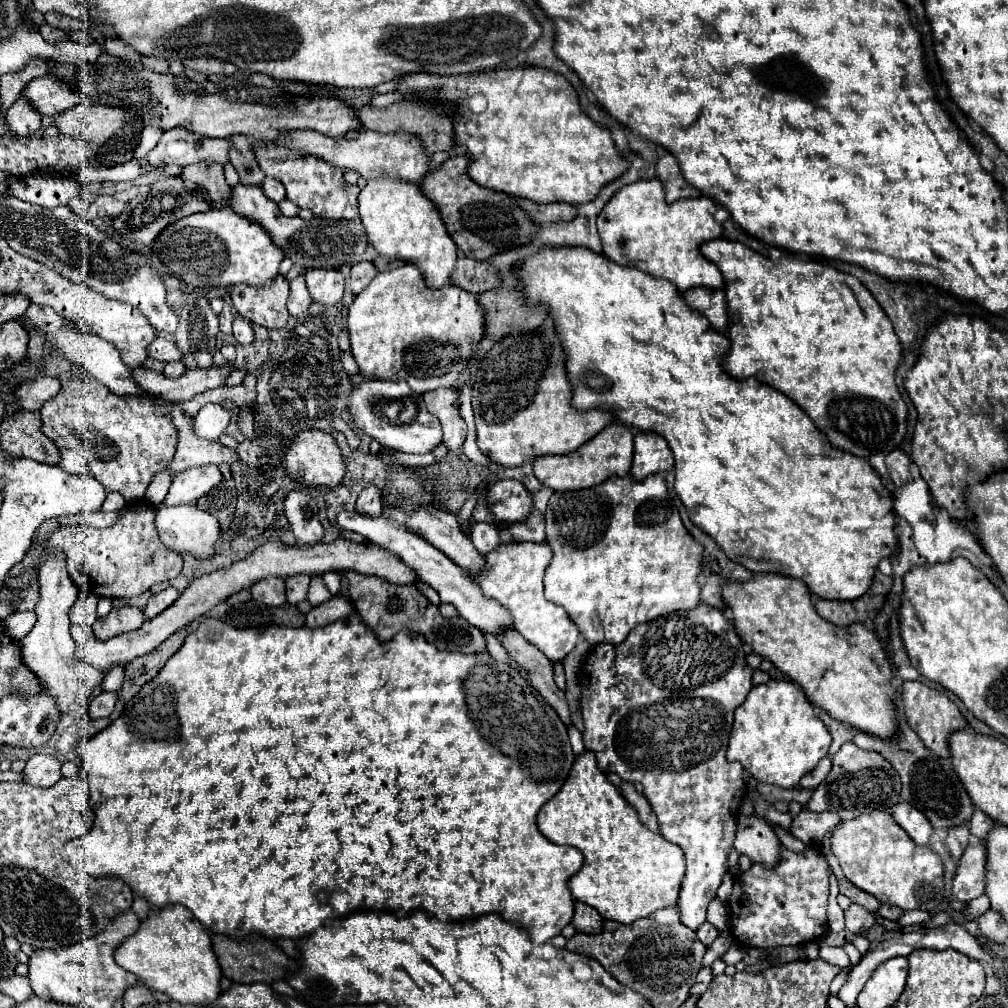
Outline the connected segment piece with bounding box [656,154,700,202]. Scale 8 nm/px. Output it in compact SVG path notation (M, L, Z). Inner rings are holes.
M666 154L666 156L660 156L656 160L656 178L662 182L664 186L664 194L666 194L666 202L676 202L676 200L682 200L686 196L698 196L700 192L696 188L692 188L690 184L686 186L686 180L682 178L680 170L678 170L678 164L676 160Z

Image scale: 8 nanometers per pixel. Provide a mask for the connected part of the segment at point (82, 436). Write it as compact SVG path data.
M60 374L56 376L62 384L62 390L44 402L40 410L42 418L42 434L50 438L56 448L72 448L72 450L84 450L90 460L92 474L106 486L110 492L120 492L126 500L138 500L144 498L144 488L148 488L152 476L166 468L176 452L178 434L176 426L172 424L172 416L166 414L170 410L170 402L158 396L118 396L104 388L104 384L96 380L84 380L76 374Z

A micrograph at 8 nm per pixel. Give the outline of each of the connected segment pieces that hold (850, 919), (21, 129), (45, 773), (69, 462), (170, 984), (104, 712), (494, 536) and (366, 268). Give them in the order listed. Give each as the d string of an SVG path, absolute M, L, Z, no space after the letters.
M856 904L848 906L848 910L844 912L844 918L846 918L846 930L852 934L860 934L874 924L874 914Z
M16 100L6 112L6 126L12 136L34 136L40 130L40 120L26 100Z
M34 754L30 756L30 760L26 762L24 768L24 782L38 786L38 788L50 788L52 784L56 784L62 778L60 772L62 764L48 754Z
M60 450L60 456L62 456L60 466L62 466L66 472L70 472L70 474L86 474L86 472L88 472L86 460L78 458L76 452L72 452L72 450Z
M168 906L158 912L152 912L136 936L130 936L118 950L116 962L134 972L148 988L164 992L178 1004L198 1004L206 1006L218 1000L220 996L220 966L212 950L210 932L188 912L184 906Z
M102 692L100 696L92 698L92 700L90 700L90 716L92 716L92 720L110 716L112 710L114 710L116 698L118 698L116 692Z
M476 522L472 526L470 540L472 540L472 544L476 544L476 550L484 556L484 554L488 554L500 546L500 530L496 528L496 524Z
M360 262L350 270L350 290L352 294L360 294L376 276L376 268L372 262Z

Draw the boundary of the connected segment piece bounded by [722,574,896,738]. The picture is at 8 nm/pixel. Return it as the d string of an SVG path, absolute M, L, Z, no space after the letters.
M756 574L746 582L728 582L726 586L722 586L722 598L724 604L732 610L732 624L742 642L750 644L752 652L756 652L764 660L770 660L794 684L798 684L814 706L826 710L832 718L868 734L880 738L892 738L896 734L896 712L892 704L896 692L890 686L890 660L872 630L866 630L862 624L828 624L828 620L822 620L816 614L812 594L806 584L782 574Z

